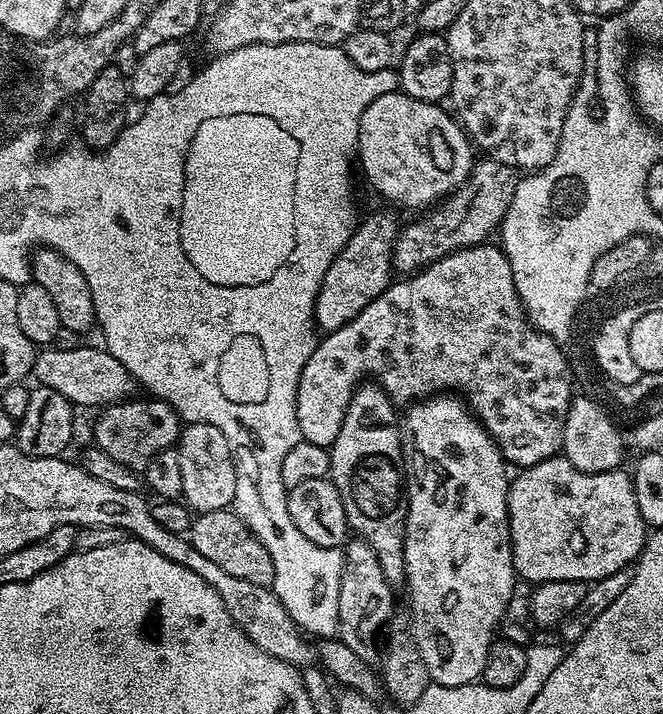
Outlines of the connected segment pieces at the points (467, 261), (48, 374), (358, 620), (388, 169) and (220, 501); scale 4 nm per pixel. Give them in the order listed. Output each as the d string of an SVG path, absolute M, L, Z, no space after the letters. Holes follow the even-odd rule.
M485 242L451 252L435 260L429 268L421 268L420 271L413 272L411 276L397 279L389 284L387 290L382 294L378 294L378 298L374 298L374 302L370 302L370 306L366 306L366 310L362 310L362 314L358 314L358 318L346 322L346 326L342 326L338 330L327 333L317 343L314 354L310 354L310 362L306 362L306 366L302 370L302 378L298 382L298 394L296 395L298 426L303 439L328 448L334 442L334 438L338 438L338 430L342 426L342 418L346 414L346 406L350 402L353 392L371 378L383 388L392 403L397 406L408 406L413 402L435 397L437 394L459 394L466 398L466 403L471 408L473 416L480 421L484 431L492 436L493 442L498 445L509 465L520 464L516 466L526 469L531 464L548 460L561 451L564 442L566 414L574 399L574 391L572 392L574 375L562 349L546 333L532 327L528 314L524 311L524 303L520 300L518 290L514 286L514 274L510 270L510 262L506 258L503 247L493 244Z
M55 346L41 351L34 365L34 376L39 383L50 390L58 390L73 406L96 408L127 401L137 391L138 385L128 375L126 366L118 362L103 347L81 346L74 350L58 350ZM132 392L132 393L131 393ZM100 404L100 405L99 405Z
M352 538L343 545L344 565L342 566L342 582L338 582L338 618L340 626L338 638L358 658L367 664L375 665L382 656L382 636L380 631L384 623L392 616L392 596L394 589L386 582L386 574L382 574L382 565L378 563L378 554L370 550L370 546L359 538Z
M399 90L382 94L374 98L370 106L366 106L362 122L358 122L358 161L369 186L378 195L385 196L390 203L401 204L404 208L427 210L468 181L474 163L474 145L459 123L440 107L439 103L410 98Z
M184 424L175 449L178 466L182 466L180 496L183 503L196 514L228 508L234 498L236 460L232 456L230 442L226 442L222 430L209 424Z

